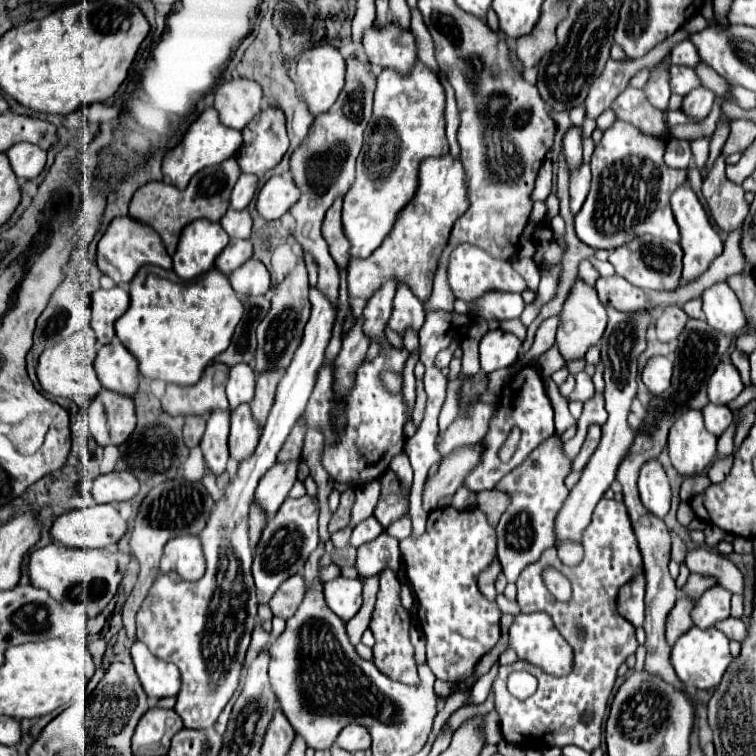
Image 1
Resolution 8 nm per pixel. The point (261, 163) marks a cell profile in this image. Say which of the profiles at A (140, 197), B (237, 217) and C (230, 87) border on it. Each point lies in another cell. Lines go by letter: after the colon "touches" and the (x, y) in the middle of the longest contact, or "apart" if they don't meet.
A: touches (238, 164)
B: apart
C: touches (252, 119)

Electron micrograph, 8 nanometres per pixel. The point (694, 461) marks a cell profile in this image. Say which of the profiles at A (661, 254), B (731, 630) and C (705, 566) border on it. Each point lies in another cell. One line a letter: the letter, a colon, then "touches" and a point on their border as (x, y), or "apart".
A: apart
B: apart
C: apart

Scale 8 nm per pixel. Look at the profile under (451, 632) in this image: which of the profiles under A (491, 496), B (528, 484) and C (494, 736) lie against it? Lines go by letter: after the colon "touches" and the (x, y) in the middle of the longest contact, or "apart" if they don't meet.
A: touches (486, 517)
B: touches (496, 541)
C: apart

